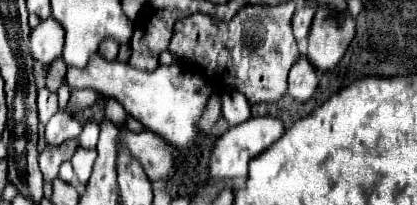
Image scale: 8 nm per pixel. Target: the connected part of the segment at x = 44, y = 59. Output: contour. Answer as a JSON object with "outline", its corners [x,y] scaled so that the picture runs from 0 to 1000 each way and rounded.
{"outline":[[[125,83],[96,102],[96,122],[72,151],[72,268],[101,317],[120,317],[139,268],[149,268],[149,210],[149,132],[139,132]]]}

